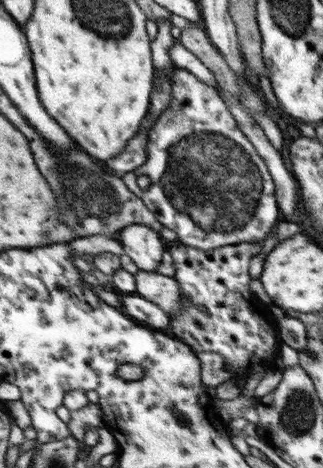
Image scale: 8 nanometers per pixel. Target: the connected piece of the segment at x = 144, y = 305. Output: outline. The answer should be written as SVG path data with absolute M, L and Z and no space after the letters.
M137 291L121 295L121 302L126 307L128 316L135 318L142 325L153 326L154 329L168 331L171 326L171 317L157 303L145 299Z

